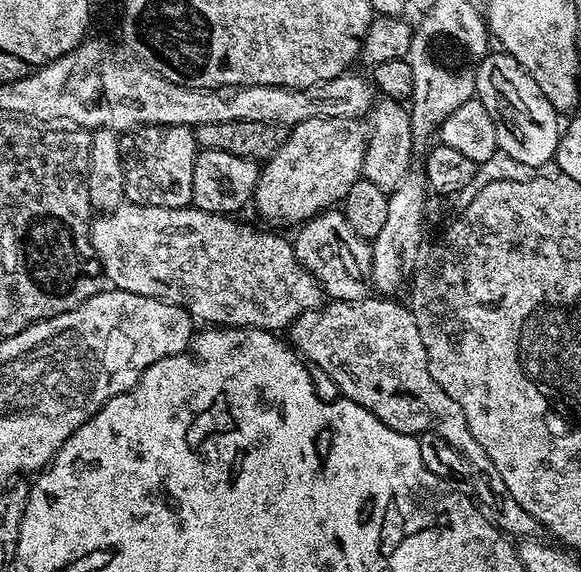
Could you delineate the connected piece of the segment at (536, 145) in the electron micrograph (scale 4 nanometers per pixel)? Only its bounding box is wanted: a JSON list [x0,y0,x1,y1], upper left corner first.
[476,51,562,170]

